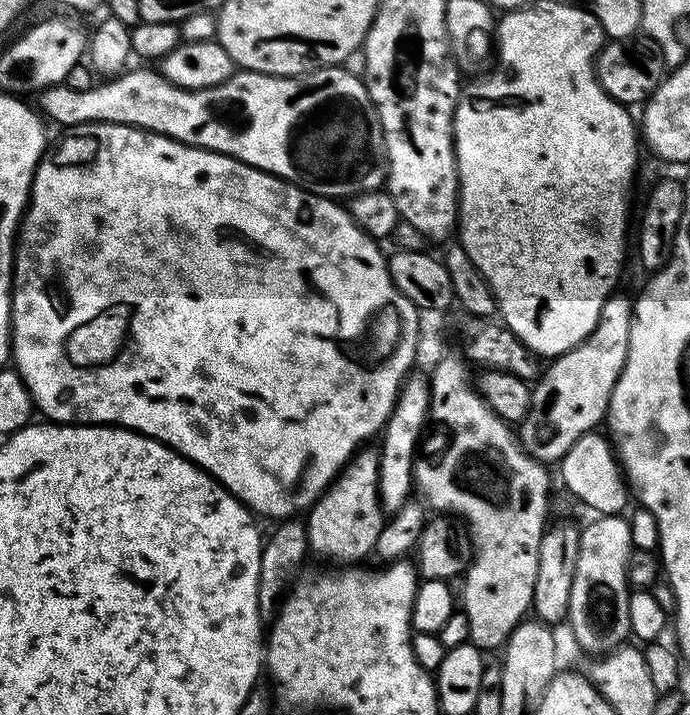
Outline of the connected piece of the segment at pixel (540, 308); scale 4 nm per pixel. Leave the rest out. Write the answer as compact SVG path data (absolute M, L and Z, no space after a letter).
M504 296L504 304L496 304L499 319L537 357L555 358L581 344L594 330L602 306L609 296Z

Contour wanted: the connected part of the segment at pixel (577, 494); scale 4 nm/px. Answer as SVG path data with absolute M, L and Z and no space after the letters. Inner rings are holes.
M596 430L588 432L582 438L578 438L578 442L574 442L574 446L570 446L570 450L566 450L566 454L558 461L560 480L568 487L569 494L574 499L581 500L586 507L593 508L593 513L601 516L618 516L625 511L623 508L628 504L628 496L630 500L630 489L609 437L604 434L599 436L598 433L599 431Z

